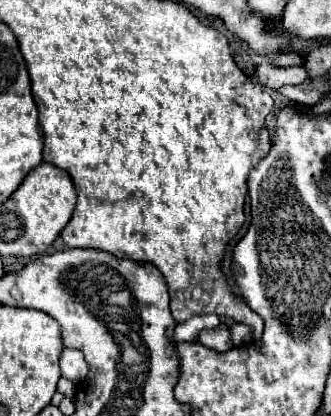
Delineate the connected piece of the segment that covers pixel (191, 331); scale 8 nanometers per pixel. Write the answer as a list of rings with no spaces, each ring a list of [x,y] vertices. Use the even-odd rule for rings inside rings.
[[[194,315],[194,317],[190,317],[188,321],[178,323],[174,335],[176,335],[178,341],[196,341],[196,339],[198,339],[198,333],[200,333],[202,329],[218,327],[218,325],[220,325],[218,315]]]

